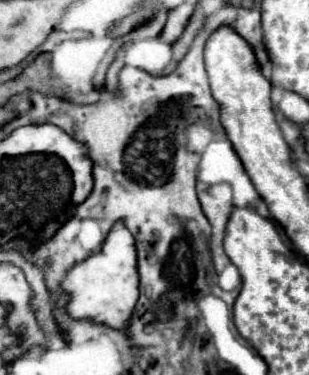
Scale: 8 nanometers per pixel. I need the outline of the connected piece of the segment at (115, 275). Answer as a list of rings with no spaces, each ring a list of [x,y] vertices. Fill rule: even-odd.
[[[116,221],[100,247],[98,253],[88,259],[74,263],[60,283],[62,293],[68,293],[70,301],[66,303],[66,313],[76,321],[92,321],[96,325],[112,327],[118,331],[128,331],[130,319],[140,295],[140,275],[138,275],[138,253],[136,239],[124,225]]]

